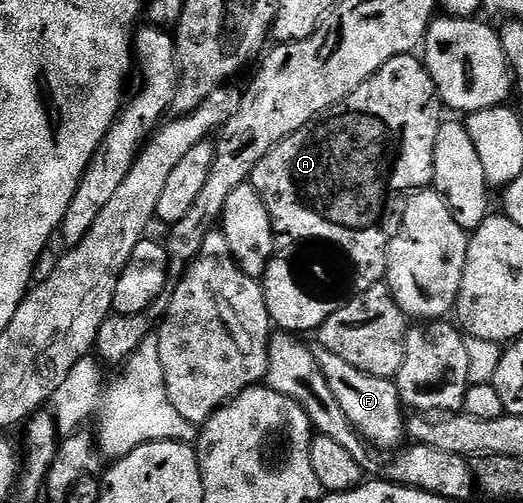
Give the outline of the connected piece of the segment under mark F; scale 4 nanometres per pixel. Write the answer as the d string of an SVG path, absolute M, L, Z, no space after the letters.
M319 345L312 347L312 356L316 358L318 369L322 369L322 377L326 377L326 385L330 385L330 393L338 397L342 413L346 413L353 429L373 448L396 449L405 442L406 411L400 408L400 391L395 387L397 384L393 380L370 377L370 373L354 369L354 365L342 361L342 357L337 357L334 353L330 353L330 349Z

